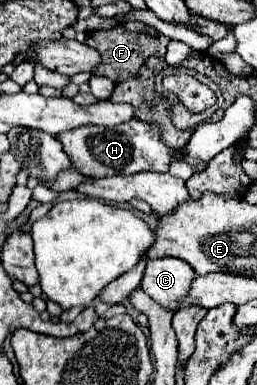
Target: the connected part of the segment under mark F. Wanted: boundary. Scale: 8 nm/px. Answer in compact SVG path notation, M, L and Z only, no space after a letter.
M123 22L111 30L89 32L85 38L85 44L101 54L101 66L97 66L97 72L93 72L93 74L105 76L117 84L129 76L135 76L139 72L141 64L149 56L165 56L165 48L169 44L169 38L159 34L155 28L151 28L143 22Z

